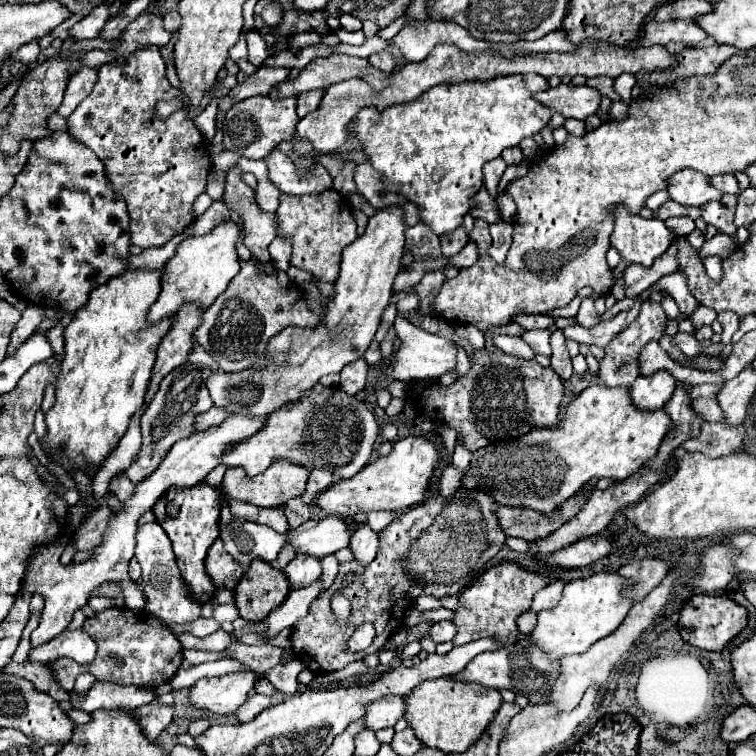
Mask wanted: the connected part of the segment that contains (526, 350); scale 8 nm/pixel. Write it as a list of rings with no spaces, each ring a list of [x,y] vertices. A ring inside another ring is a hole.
[[[497,335],[493,341],[498,349],[510,355],[518,355],[522,359],[532,359],[532,349],[530,345],[526,345],[520,337],[509,335]]]

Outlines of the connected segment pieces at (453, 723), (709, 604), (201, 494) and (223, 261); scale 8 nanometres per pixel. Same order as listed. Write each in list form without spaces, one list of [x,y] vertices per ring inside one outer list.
[[[442,677],[420,683],[404,697],[404,703],[404,719],[426,747],[436,747],[444,753],[464,753],[484,733],[496,715],[496,709],[502,705],[502,697],[496,689],[484,689],[476,683],[460,683]]]
[[[694,595],[682,609],[678,619],[680,637],[706,651],[722,651],[732,637],[736,637],[746,627],[746,609],[724,595]]]
[[[200,483],[190,489],[170,489],[168,493],[164,493],[158,499],[158,503],[152,509],[156,513],[156,521],[164,527],[166,535],[172,541],[172,551],[176,555],[176,563],[182,571],[186,585],[190,587],[188,591],[202,605],[208,603],[216,593],[216,587],[212,585],[212,581],[204,569],[204,557],[206,557],[208,547],[218,539],[218,519],[220,519],[222,501],[224,501],[224,495],[220,493],[220,489]]]
[[[224,221],[202,237],[184,239],[176,247],[174,257],[168,259],[162,269],[162,293],[158,301],[148,309],[146,321],[154,325],[162,319],[172,319],[188,301],[198,303],[200,309],[206,311],[212,305],[212,301],[216,301],[216,297],[224,293],[232,277],[240,271],[240,263],[236,255],[238,239],[242,239],[242,233],[234,221]]]

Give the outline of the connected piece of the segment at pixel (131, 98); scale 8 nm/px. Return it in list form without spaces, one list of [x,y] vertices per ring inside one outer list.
[[[148,47],[104,65],[98,71],[98,81],[92,93],[68,117],[70,137],[100,157],[114,193],[124,197],[130,215],[130,243],[140,249],[162,247],[194,221],[192,203],[200,193],[204,193],[206,177],[212,169],[208,145],[204,145],[204,137],[194,127],[194,121],[188,119],[186,109],[176,111],[166,121],[158,119],[154,113],[154,105],[158,101],[168,101],[180,95],[182,93],[178,93],[178,89],[166,79],[166,63],[162,61],[160,49]]]

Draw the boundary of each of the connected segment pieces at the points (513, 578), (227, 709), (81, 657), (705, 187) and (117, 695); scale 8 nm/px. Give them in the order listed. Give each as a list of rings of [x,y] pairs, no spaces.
[[[502,561],[496,567],[490,567],[488,571],[484,571],[458,597],[458,607],[454,609],[454,617],[452,617],[452,623],[458,627],[456,639],[452,639],[454,647],[476,641],[480,637],[496,637],[500,641],[500,647],[512,645],[518,637],[516,617],[528,611],[536,591],[540,591],[552,581],[554,579],[550,575],[524,571],[516,563],[510,563],[510,561]]]
[[[232,673],[222,677],[202,677],[190,687],[190,703],[216,715],[234,713],[254,687],[254,673]]]
[[[82,629],[64,631],[52,641],[30,649],[28,661],[36,663],[52,663],[56,657],[70,657],[78,663],[90,663],[96,657],[96,643]]]
[[[692,169],[674,173],[668,179],[666,191],[672,201],[676,201],[680,205],[688,205],[688,207],[702,207],[704,203],[716,201],[722,195],[718,189],[714,189],[708,183],[708,177],[692,171]]]
[[[96,683],[84,697],[76,695],[74,691],[70,693],[70,703],[76,709],[82,709],[86,713],[98,711],[98,709],[126,709],[134,711],[140,705],[146,705],[152,701],[156,695],[152,689],[140,689],[140,687],[120,687],[114,683]]]

